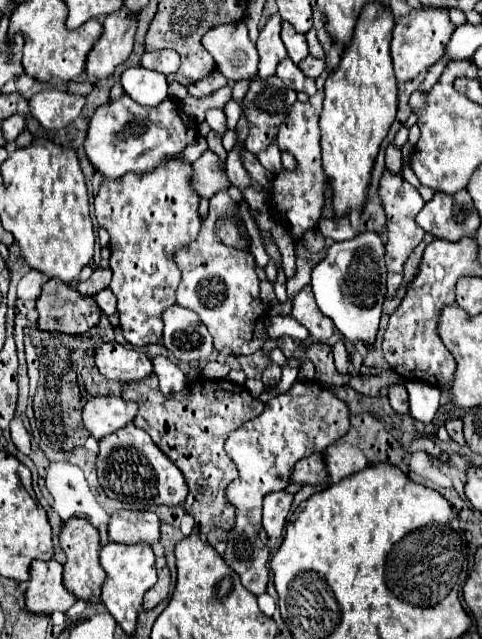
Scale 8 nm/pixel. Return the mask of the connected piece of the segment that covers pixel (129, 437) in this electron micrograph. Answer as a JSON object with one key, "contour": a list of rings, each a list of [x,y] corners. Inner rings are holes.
{"contour":[[[126,425],[110,437],[102,437],[100,453],[96,457],[98,481],[110,499],[134,503],[138,507],[154,505],[180,505],[188,495],[182,471],[158,449],[152,437],[134,425]]]}

